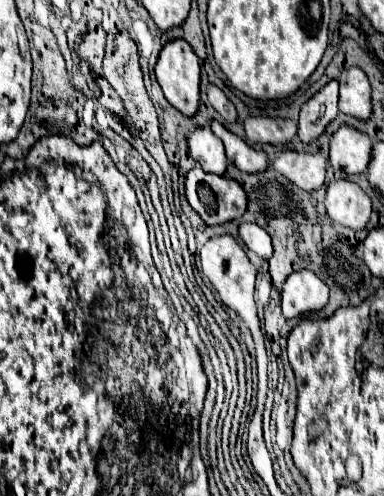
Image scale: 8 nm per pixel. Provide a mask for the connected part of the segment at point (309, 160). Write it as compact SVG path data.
M285 150L273 160L273 168L301 190L317 190L323 186L327 162L321 154L305 154Z

